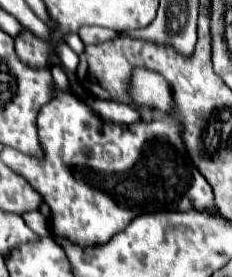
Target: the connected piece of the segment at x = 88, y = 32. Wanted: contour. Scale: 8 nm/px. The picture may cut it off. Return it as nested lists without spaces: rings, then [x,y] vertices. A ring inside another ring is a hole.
[[[81,27],[79,37],[85,45],[89,43],[103,43],[113,39],[116,32],[105,27]]]

